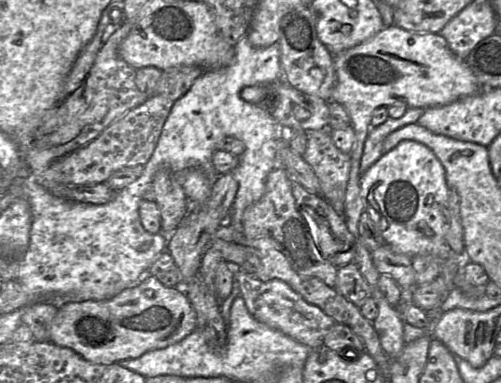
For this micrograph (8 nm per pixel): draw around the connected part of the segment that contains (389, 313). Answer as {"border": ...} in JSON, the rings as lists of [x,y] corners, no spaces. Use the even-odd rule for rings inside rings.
{"border":[[[395,24],[384,27],[371,39],[334,55],[336,84],[332,100],[342,104],[352,120],[356,139],[351,152],[351,169],[345,199],[344,216],[347,227],[355,237],[355,262],[363,277],[373,289],[379,312],[373,325],[378,333],[382,349],[392,359],[397,357],[404,345],[402,315],[396,307],[388,304],[378,287],[379,271],[371,252],[359,233],[361,215],[367,210],[361,196],[361,159],[365,142],[371,128],[373,112],[381,106],[405,105],[408,108],[431,108],[442,106],[476,94],[483,90],[467,62],[458,58],[448,46],[441,33],[419,33]]]}

